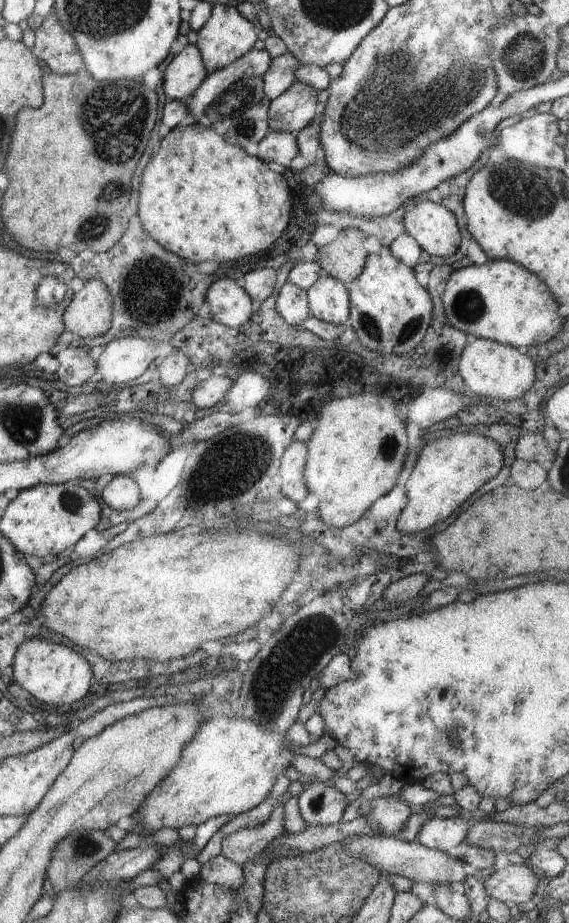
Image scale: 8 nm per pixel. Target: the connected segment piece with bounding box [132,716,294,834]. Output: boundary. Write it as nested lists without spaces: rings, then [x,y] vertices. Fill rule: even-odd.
[[[206,716],[197,734],[183,746],[176,766],[147,794],[132,817],[147,832],[154,834],[160,828],[178,830],[190,824],[197,827],[212,817],[239,815],[258,806],[270,794],[277,776],[282,770],[286,771],[293,756],[288,736],[267,731],[250,719]]]

